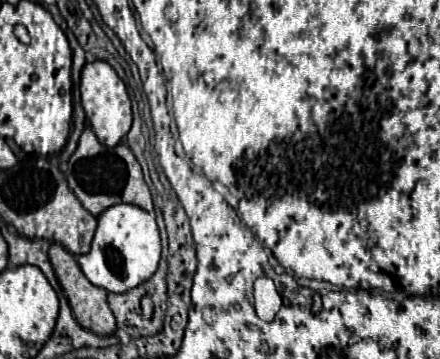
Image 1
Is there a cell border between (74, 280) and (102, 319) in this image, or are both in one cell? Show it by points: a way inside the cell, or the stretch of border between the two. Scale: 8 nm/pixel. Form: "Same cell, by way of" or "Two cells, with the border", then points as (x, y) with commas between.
Same cell, by way of (90, 297)

